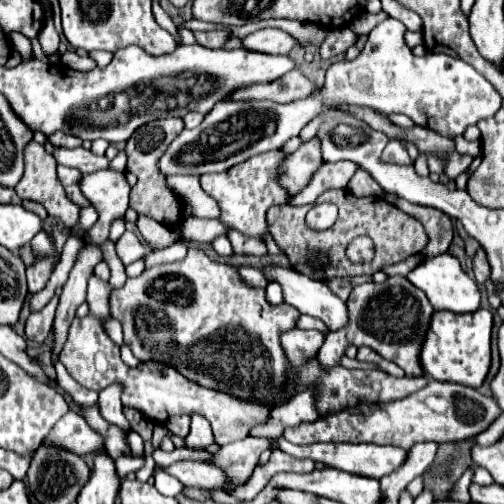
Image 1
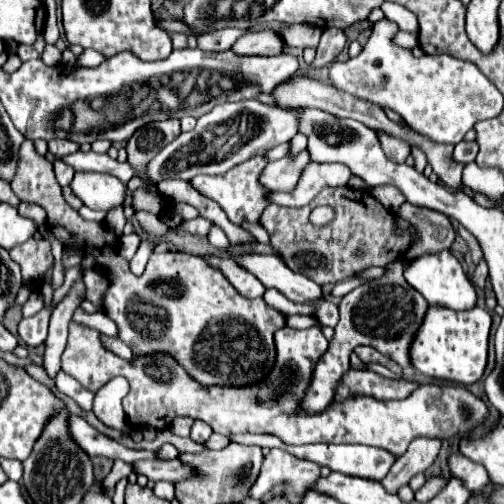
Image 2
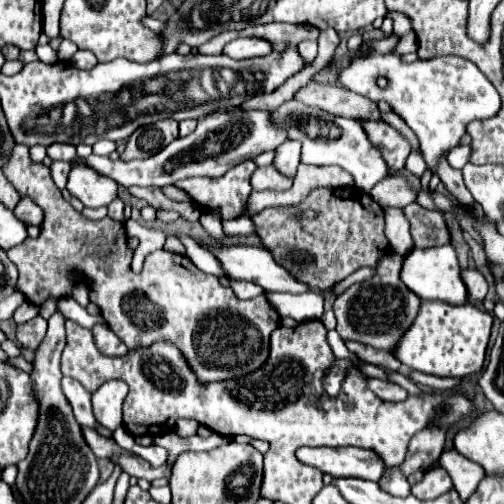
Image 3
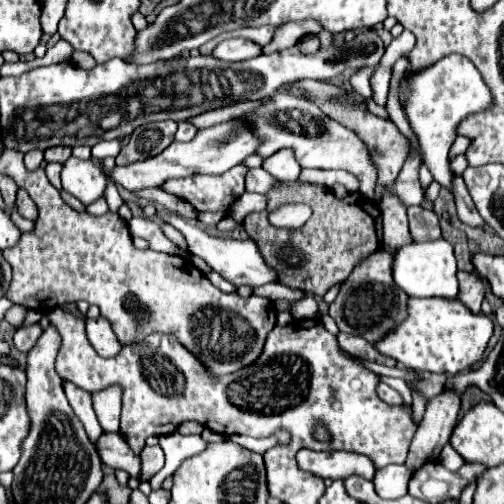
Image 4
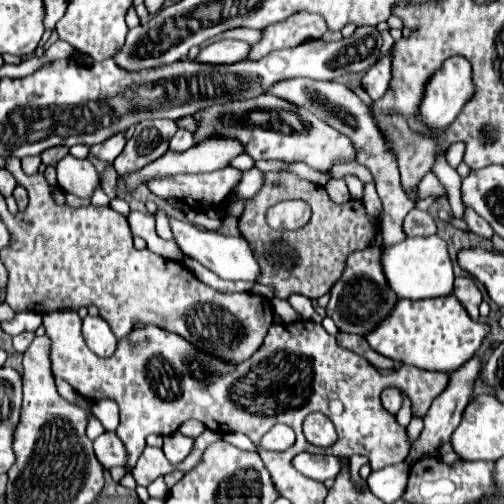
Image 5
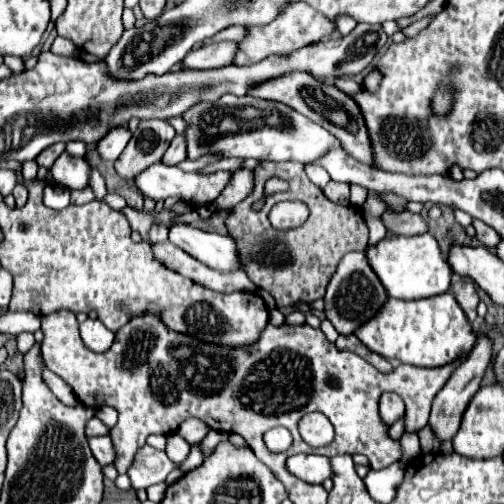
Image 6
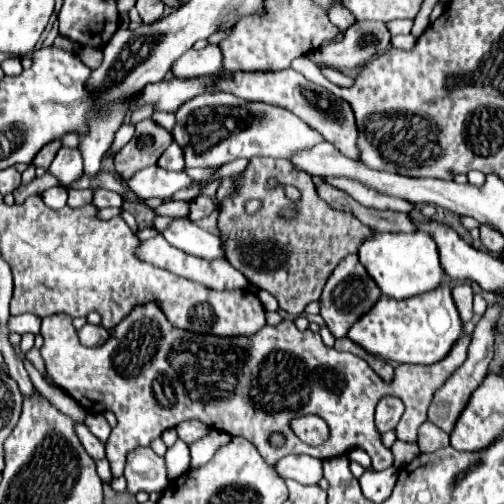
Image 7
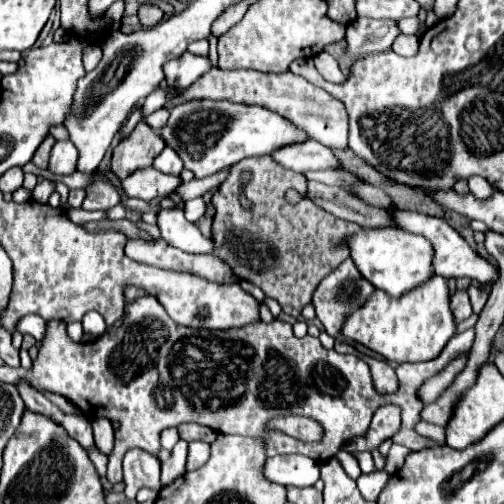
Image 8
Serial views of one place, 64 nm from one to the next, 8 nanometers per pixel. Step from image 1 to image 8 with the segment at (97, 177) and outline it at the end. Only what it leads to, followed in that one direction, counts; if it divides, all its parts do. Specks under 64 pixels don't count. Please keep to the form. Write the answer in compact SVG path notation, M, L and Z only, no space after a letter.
M56 140L50 152L48 170L54 174L72 174L76 170L78 152L70 140Z

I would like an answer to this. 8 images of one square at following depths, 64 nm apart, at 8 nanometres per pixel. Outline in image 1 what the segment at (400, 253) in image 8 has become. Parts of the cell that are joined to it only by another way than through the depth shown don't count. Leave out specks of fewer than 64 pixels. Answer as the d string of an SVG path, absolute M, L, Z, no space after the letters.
M440 254L434 258L426 258L422 260L412 272L408 272L406 276L416 288L420 288L434 310L450 310L450 312L474 312L480 308L480 290L478 284L468 278L468 274L462 270L458 258L450 256L450 254Z

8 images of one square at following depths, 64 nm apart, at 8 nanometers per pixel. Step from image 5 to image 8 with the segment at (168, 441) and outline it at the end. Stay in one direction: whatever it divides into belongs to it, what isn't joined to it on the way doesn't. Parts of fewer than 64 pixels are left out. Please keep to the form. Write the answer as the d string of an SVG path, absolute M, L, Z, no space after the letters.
M178 440L178 444L172 450L172 458L162 462L162 472L160 472L160 484L162 486L168 486L170 482L174 482L176 478L180 478L186 472L184 470L186 454L188 454L188 442Z

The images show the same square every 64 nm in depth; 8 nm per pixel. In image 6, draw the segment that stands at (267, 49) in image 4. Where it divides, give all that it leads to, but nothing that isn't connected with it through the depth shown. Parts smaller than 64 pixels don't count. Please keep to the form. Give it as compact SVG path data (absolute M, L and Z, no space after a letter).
M304 2L286 4L280 10L280 16L276 16L276 20L272 20L270 24L256 26L256 28L246 26L246 36L238 42L238 50L236 50L232 64L250 66L250 64L256 64L260 60L268 58L268 56L290 56L298 48L304 48L308 44L316 44L316 42L332 36L334 30L336 30L336 26L322 12L316 12L312 6L308 6Z

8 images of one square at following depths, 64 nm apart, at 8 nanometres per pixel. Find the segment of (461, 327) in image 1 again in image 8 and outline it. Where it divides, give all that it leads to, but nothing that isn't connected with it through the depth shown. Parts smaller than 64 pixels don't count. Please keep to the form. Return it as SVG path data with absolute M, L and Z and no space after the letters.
M432 274L432 280L426 280L422 288L414 288L412 292L406 292L406 296L392 298L382 290L372 292L372 296L350 316L346 316L346 322L342 326L342 334L364 344L366 348L382 354L390 362L426 362L432 360L440 354L440 350L446 346L446 342L454 336L456 324L454 316L450 310L450 294L448 294L448 284L446 278Z

